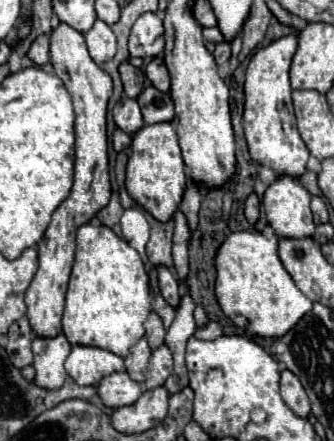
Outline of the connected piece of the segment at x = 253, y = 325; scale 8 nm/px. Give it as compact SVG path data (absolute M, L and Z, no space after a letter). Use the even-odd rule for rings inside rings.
M256 230L232 232L216 252L214 294L222 312L248 334L284 336L310 308L312 302L298 290L278 258L278 238L264 238Z

